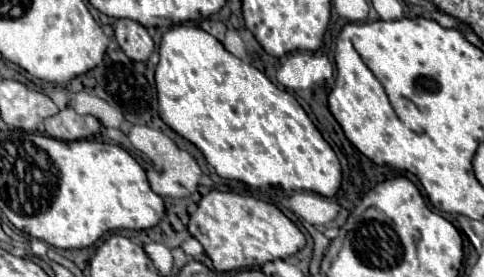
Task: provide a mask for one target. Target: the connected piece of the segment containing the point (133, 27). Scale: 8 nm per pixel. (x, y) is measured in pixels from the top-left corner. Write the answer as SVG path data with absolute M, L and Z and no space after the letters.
M119 19L115 23L115 39L123 53L133 61L147 61L153 53L153 39L147 29L133 19Z

